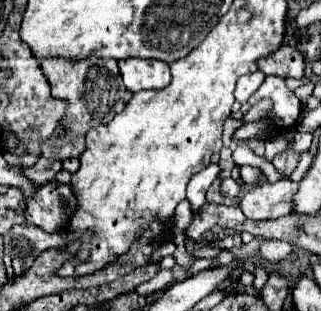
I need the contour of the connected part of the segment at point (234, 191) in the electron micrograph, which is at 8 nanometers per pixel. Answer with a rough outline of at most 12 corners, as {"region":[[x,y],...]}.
{"region":[[225,179],[220,187],[223,197],[235,197],[245,186]]}

